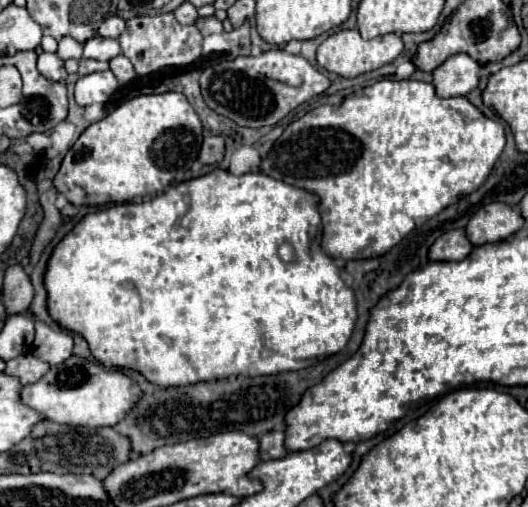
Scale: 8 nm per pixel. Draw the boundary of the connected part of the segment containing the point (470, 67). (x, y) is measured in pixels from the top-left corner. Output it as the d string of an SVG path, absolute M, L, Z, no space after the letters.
M452 55L446 59L436 71L432 71L432 85L436 87L436 95L440 97L456 97L466 95L474 87L478 87L478 71L480 65L468 55Z

